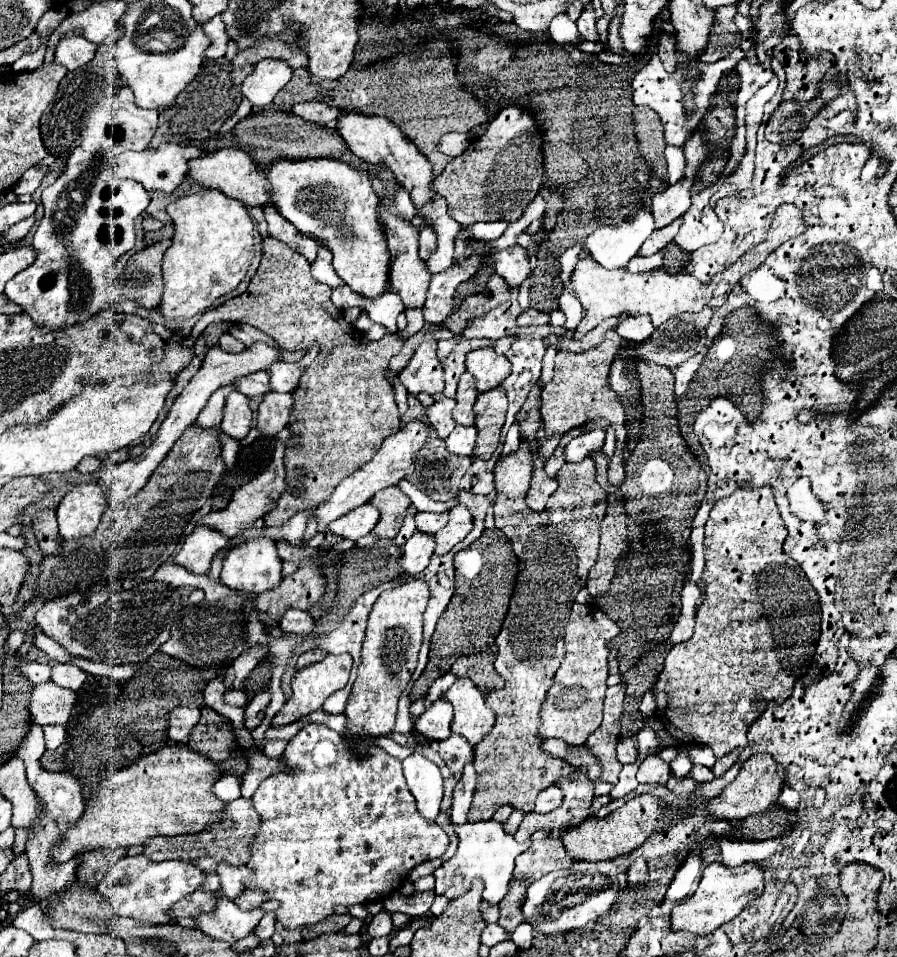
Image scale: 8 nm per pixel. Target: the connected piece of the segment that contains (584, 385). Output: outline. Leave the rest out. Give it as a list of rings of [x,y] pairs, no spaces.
[[[608,334],[604,336],[604,340],[580,354],[572,354],[572,352],[558,352],[556,360],[554,360],[554,378],[544,386],[542,390],[542,426],[546,428],[548,436],[552,434],[564,434],[572,428],[578,428],[594,418],[604,418],[612,424],[612,428],[616,430],[616,452],[612,456],[612,464],[608,468],[608,480],[614,486],[620,486],[624,482],[624,468],[622,468],[622,450],[624,450],[624,442],[626,442],[626,414],[624,408],[618,400],[618,396],[614,396],[614,392],[610,390],[610,382],[608,382],[608,372],[612,366],[612,360],[616,356],[616,352],[622,350],[622,346],[626,344],[624,338],[620,338],[618,334]]]

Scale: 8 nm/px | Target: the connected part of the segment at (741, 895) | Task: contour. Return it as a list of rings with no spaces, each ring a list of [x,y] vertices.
[[[712,862],[704,868],[702,880],[692,898],[682,900],[672,910],[672,930],[688,930],[694,934],[710,934],[722,924],[736,918],[752,900],[756,900],[764,892],[764,868],[754,862],[746,862],[742,866],[724,866],[720,862]]]

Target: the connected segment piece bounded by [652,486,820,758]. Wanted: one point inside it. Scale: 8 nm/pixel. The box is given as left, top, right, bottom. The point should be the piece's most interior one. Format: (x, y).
(756, 633)

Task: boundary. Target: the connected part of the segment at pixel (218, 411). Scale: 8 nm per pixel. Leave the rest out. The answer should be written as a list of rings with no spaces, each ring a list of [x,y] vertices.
[[[228,384],[228,386],[218,388],[218,390],[210,396],[206,408],[200,412],[196,424],[202,426],[202,428],[218,426],[218,424],[222,422],[222,410],[224,410],[224,406],[226,406],[226,396],[228,396],[232,390],[236,390],[236,384]]]

